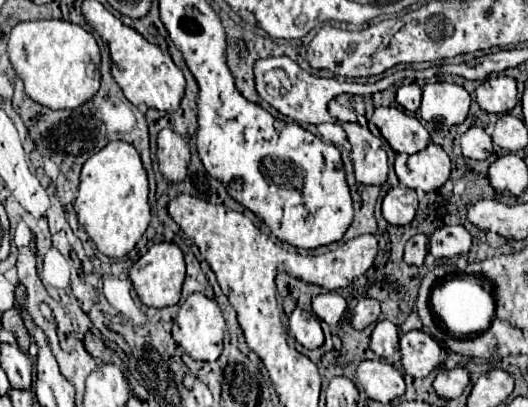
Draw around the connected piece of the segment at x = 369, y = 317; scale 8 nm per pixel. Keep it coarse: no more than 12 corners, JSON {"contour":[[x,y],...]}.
{"contour":[[363,298],[353,308],[351,324],[363,330],[377,322],[379,302]]}

